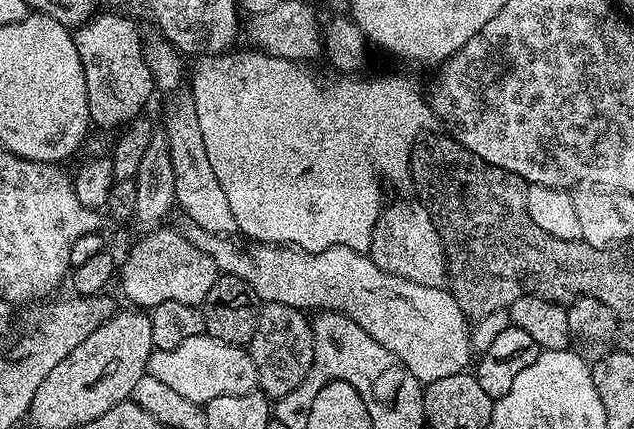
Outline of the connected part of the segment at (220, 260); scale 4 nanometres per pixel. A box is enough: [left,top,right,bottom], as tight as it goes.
[185,225,472,385]

